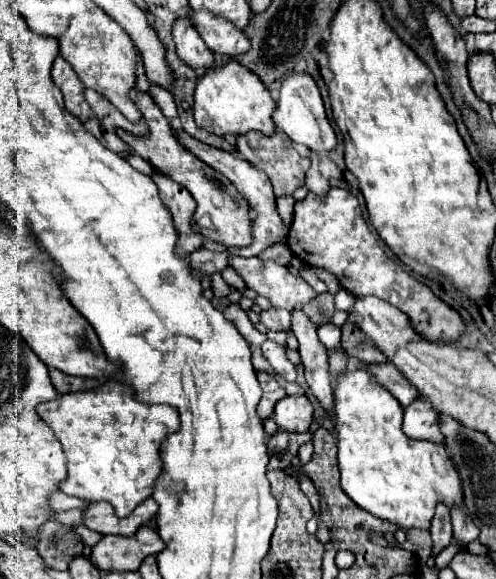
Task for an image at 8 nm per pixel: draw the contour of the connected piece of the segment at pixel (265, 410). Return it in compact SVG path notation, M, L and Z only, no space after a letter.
M259 371L257 373L259 377L259 383L261 383L261 389L263 389L263 397L259 401L259 407L257 407L257 413L259 417L265 421L273 415L273 407L279 399L283 399L287 393L285 389L279 385L279 381L271 375L271 373L265 373L265 371Z

